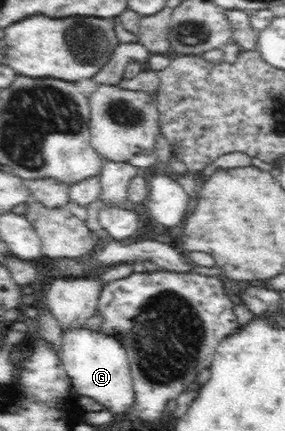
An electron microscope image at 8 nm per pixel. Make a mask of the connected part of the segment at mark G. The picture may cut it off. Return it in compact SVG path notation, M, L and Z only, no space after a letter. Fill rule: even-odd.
M84 326L66 328L60 334L60 357L64 370L71 378L71 386L74 392L78 395L89 396L95 402L98 402L101 408L106 406L106 410L110 410L114 414L126 414L130 410L130 406L134 404L133 376L131 375L127 352L123 344L114 335L107 335L101 329L89 329Z

